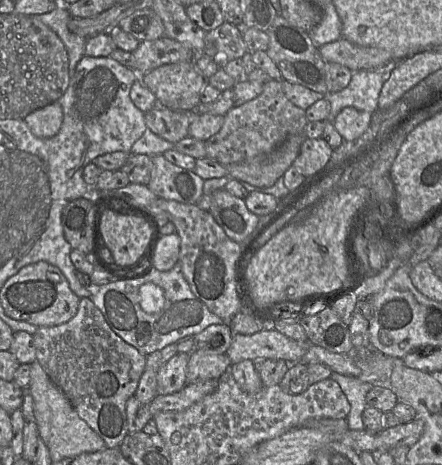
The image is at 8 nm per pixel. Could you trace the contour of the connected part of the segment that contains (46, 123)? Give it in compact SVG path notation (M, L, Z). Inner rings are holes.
M58 101L29 113L24 119L32 134L40 139L55 136L63 122L63 110Z

